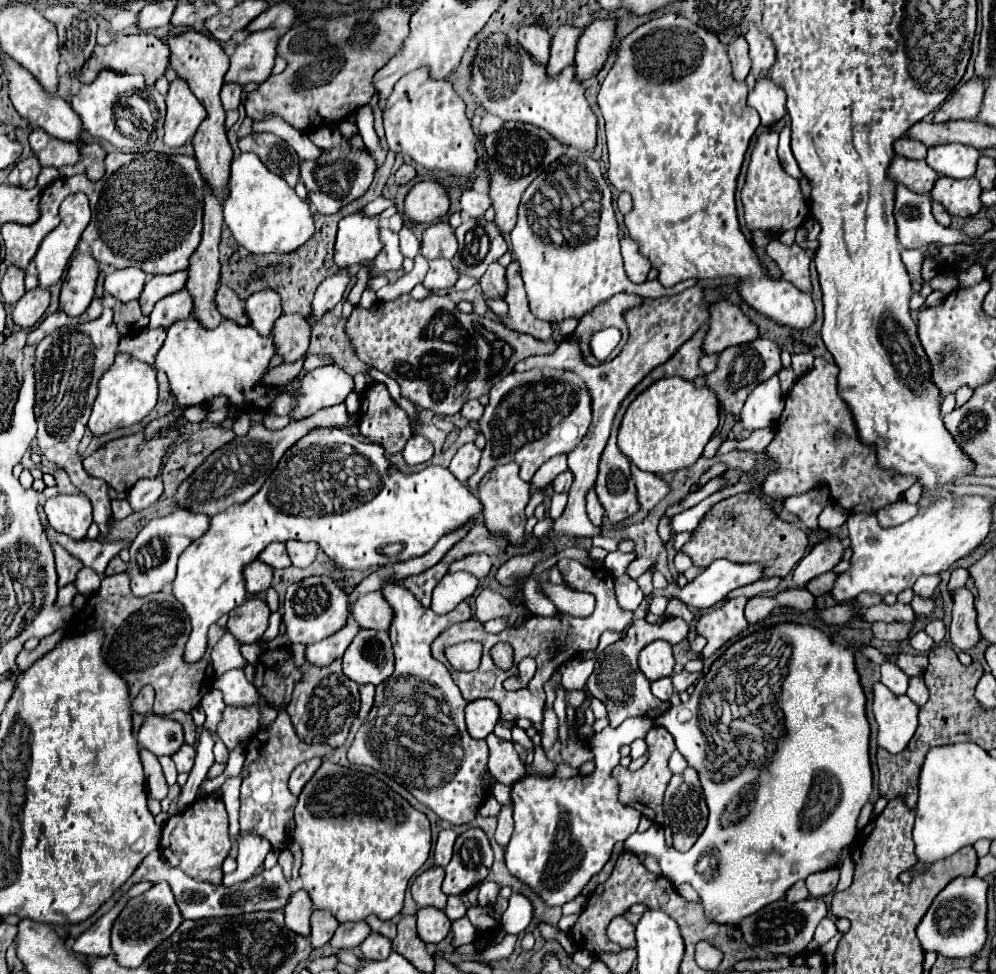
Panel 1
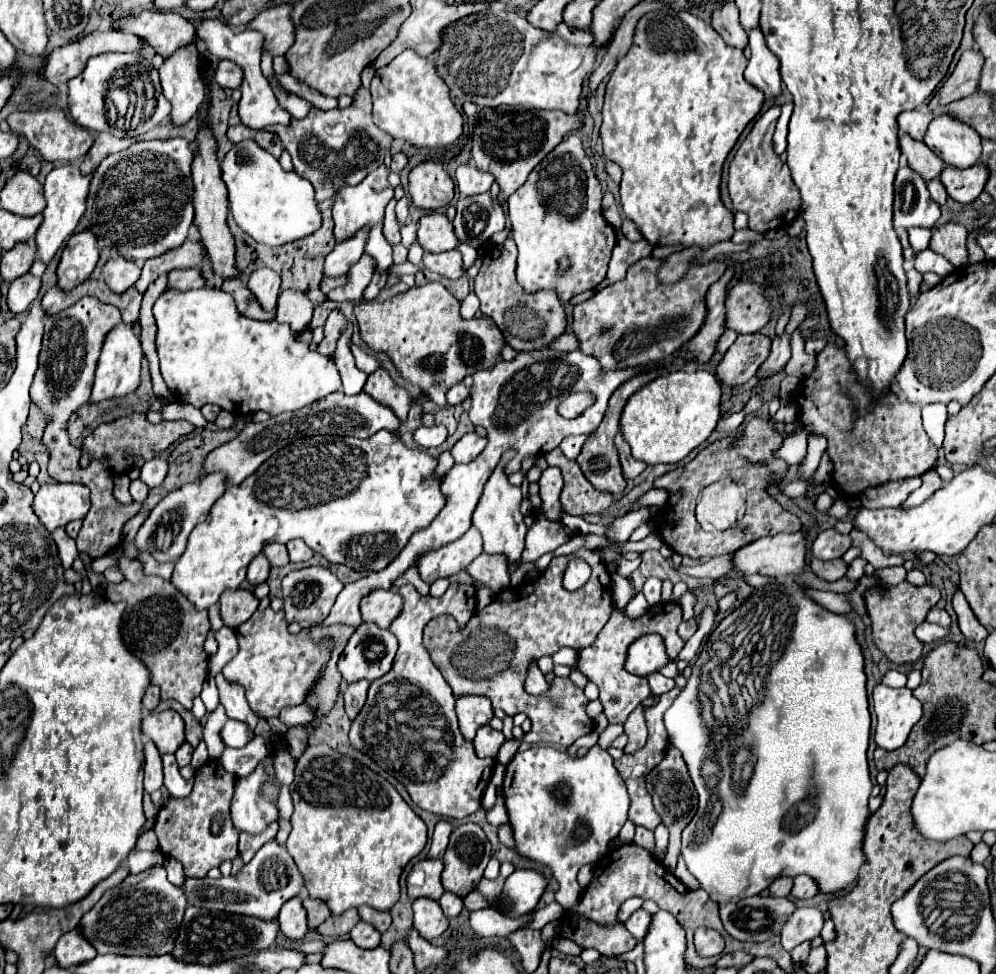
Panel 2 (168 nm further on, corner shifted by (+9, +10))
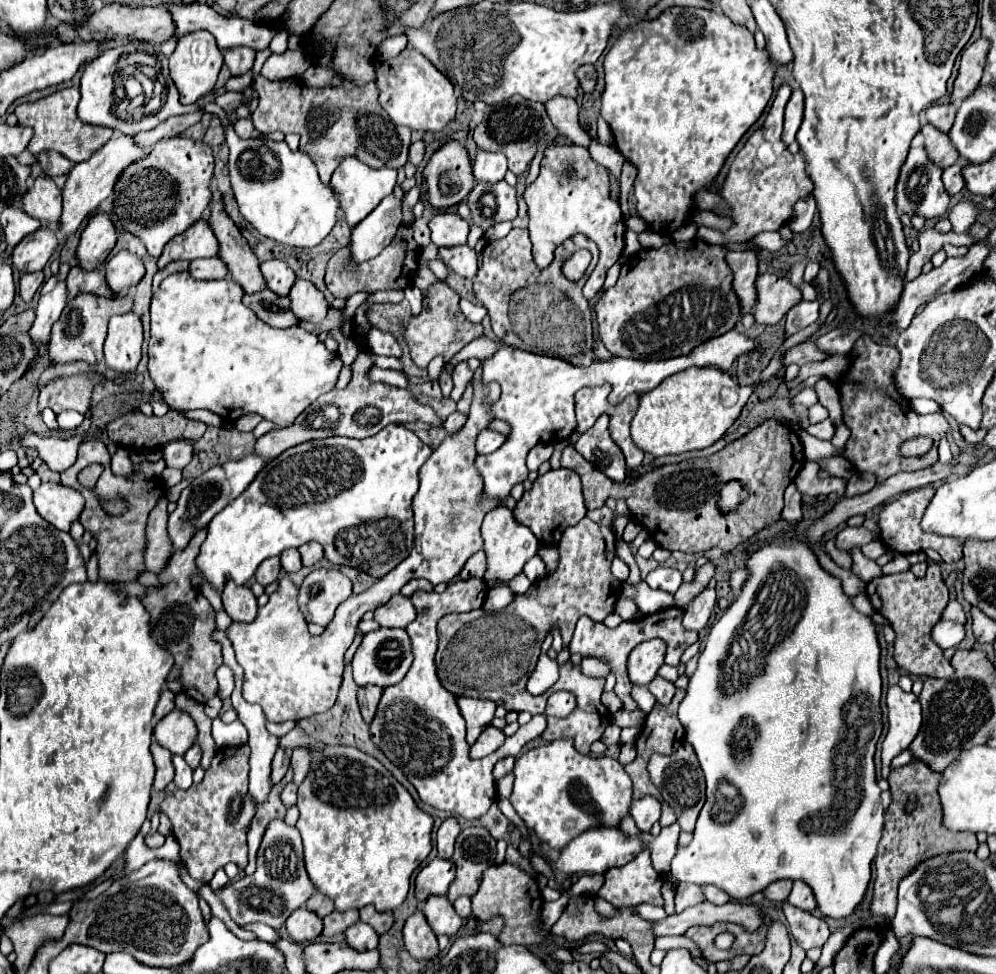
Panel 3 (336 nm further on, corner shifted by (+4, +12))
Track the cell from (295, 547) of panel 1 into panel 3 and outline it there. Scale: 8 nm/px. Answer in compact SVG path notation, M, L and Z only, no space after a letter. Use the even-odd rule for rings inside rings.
M305 543L305 545L301 545L299 553L301 553L301 559L303 559L305 567L313 567L323 557L323 549L317 543Z

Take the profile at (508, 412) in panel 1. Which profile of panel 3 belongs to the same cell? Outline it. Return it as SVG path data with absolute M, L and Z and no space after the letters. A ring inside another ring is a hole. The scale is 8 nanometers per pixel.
M729 331L721 337L715 337L713 341L707 341L705 345L699 345L689 355L675 357L675 359L661 359L661 361L641 361L641 359L621 359L615 357L611 361L595 361L591 367L577 367L571 365L559 357L547 357L547 355L535 355L523 349L513 349L509 345L501 345L499 351L485 359L483 363L483 381L491 383L497 381L503 389L501 399L493 405L493 413L497 419L503 419L511 425L511 435L507 437L505 445L497 449L491 455L477 457L477 469L481 469L483 481L485 481L485 497L505 499L513 485L523 483L528 477L529 470L526 466L527 453L539 443L553 443L567 439L575 427L575 393L587 385L603 385L609 383L613 387L609 395L609 403L617 405L621 399L625 399L629 393L647 393L653 387L657 387L663 379L681 373L689 367L717 367L727 371L731 363L755 351L761 343L757 339L751 339L743 333Z

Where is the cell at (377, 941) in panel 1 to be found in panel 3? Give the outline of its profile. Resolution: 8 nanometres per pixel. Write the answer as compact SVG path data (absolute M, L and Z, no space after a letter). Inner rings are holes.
M357 921L355 925L351 925L347 931L345 931L345 943L351 947L351 949L357 949L357 951L369 951L369 949L375 949L377 943L379 943L379 935L373 931L373 927L369 927L367 923L363 921Z

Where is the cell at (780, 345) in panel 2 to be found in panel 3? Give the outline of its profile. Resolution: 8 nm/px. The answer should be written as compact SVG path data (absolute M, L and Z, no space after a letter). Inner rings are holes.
M801 301L795 307L789 309L785 317L785 331L787 337L797 333L799 329L805 329L807 325L815 323L819 319L819 301Z

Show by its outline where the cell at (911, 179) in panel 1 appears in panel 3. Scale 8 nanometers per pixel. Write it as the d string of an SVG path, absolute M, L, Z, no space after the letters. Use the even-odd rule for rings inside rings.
M925 125L925 127L921 129L921 133L923 133L923 137L925 137L925 149L929 151L929 157L931 157L937 165L941 165L941 169L951 167L951 165L957 161L959 153L957 153L955 145L951 145L947 133L941 133L941 131L939 131L937 127L933 127L933 125Z

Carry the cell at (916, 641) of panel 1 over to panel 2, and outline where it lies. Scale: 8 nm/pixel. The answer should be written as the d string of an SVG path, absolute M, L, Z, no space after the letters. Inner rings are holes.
M920 623L916 627L916 637L922 641L922 643L932 643L932 641L940 641L948 635L948 629L940 627L940 625L932 625L932 623Z

